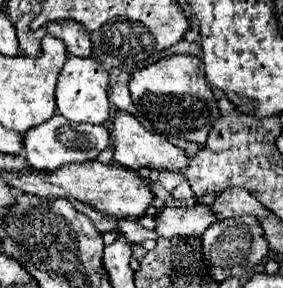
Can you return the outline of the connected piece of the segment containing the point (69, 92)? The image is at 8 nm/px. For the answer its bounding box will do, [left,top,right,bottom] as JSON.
[57,56,109,124]

